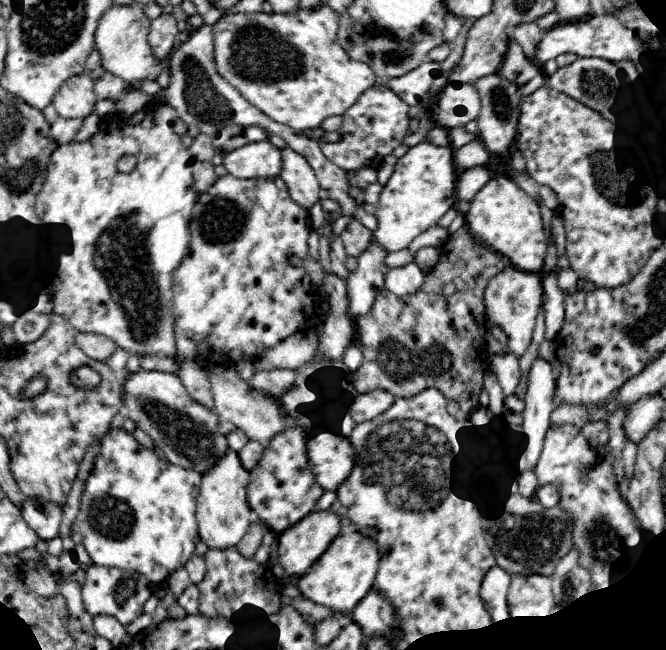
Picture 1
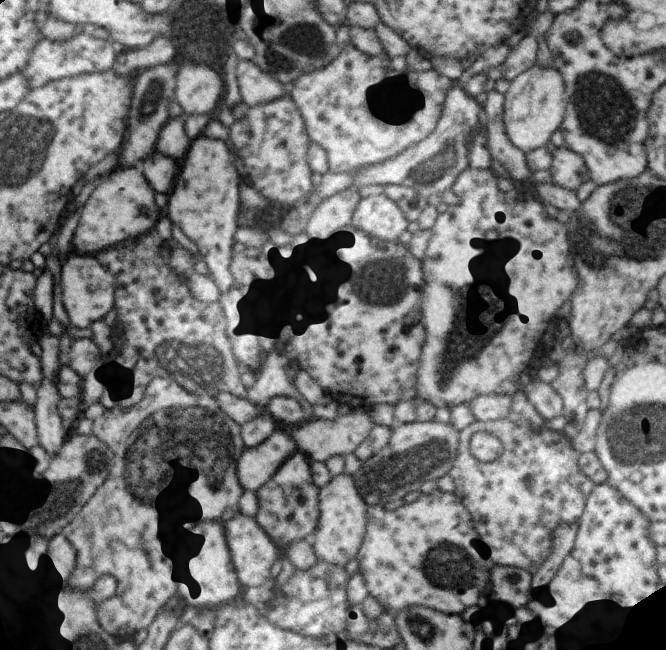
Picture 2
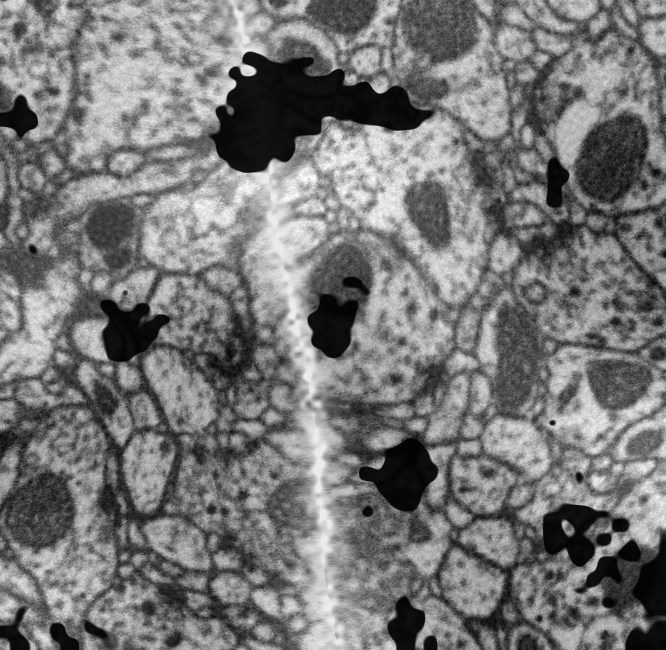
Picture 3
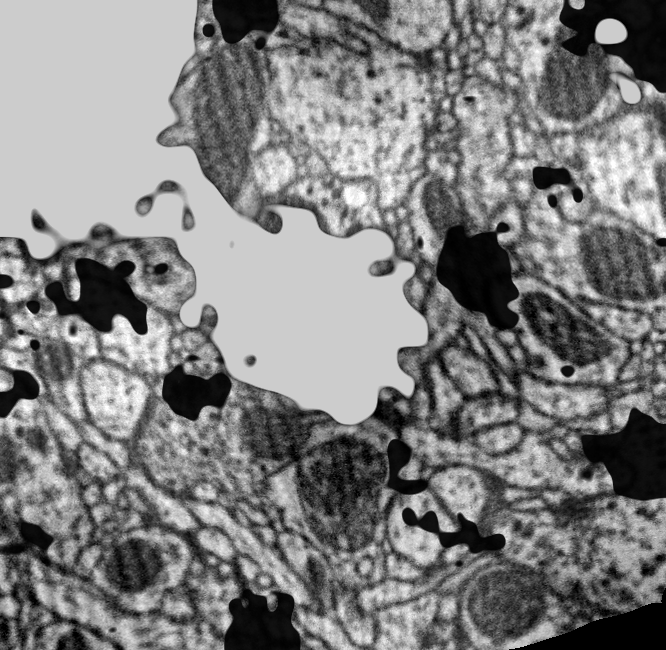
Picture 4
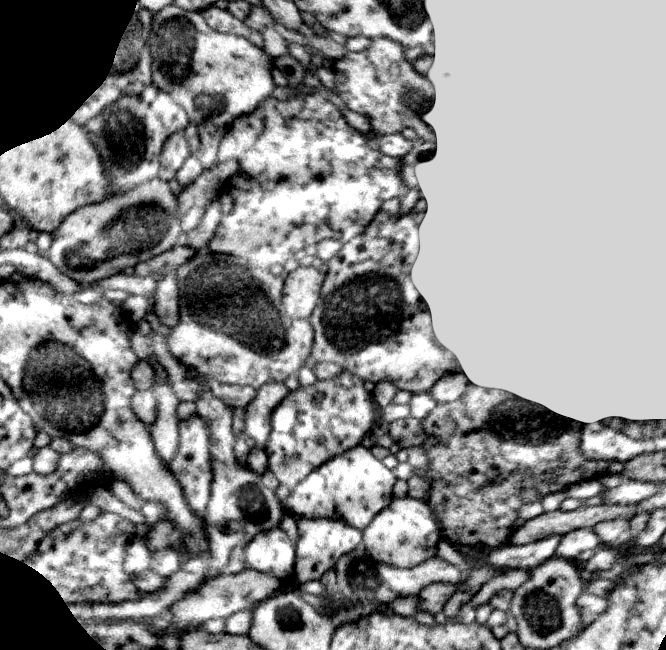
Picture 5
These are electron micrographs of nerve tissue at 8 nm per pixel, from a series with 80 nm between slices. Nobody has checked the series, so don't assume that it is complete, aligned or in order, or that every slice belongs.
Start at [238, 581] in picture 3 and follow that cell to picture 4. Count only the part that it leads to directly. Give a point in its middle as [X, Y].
[211, 541]

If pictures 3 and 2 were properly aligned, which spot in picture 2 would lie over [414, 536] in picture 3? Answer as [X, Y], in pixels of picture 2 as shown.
[211, 476]

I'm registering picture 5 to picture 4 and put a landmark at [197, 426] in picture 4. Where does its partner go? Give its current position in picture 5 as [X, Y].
[469, 475]

